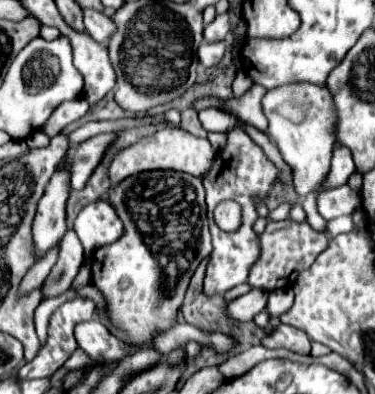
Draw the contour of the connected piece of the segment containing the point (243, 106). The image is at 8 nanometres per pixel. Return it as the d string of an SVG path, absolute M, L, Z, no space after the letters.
M252 85L252 89L238 97L238 99L220 99L220 97L214 97L214 95L206 95L206 97L200 97L192 103L192 109L196 111L202 111L202 109L226 109L226 111L232 111L236 113L236 117L240 117L242 121L254 125L256 129L264 131L266 133L266 127L268 127L268 121L262 113L262 97L264 97L266 89L262 85Z

